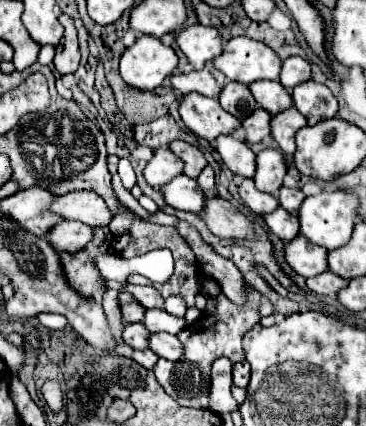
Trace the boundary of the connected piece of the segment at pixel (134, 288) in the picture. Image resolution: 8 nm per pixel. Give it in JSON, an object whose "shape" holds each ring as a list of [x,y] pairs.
{"shape":[[[123,283],[123,291],[131,293],[131,297],[135,297],[135,301],[139,305],[143,305],[145,309],[149,309],[149,307],[163,309],[163,297],[159,295],[159,291],[155,287],[141,287],[141,285]]]}

